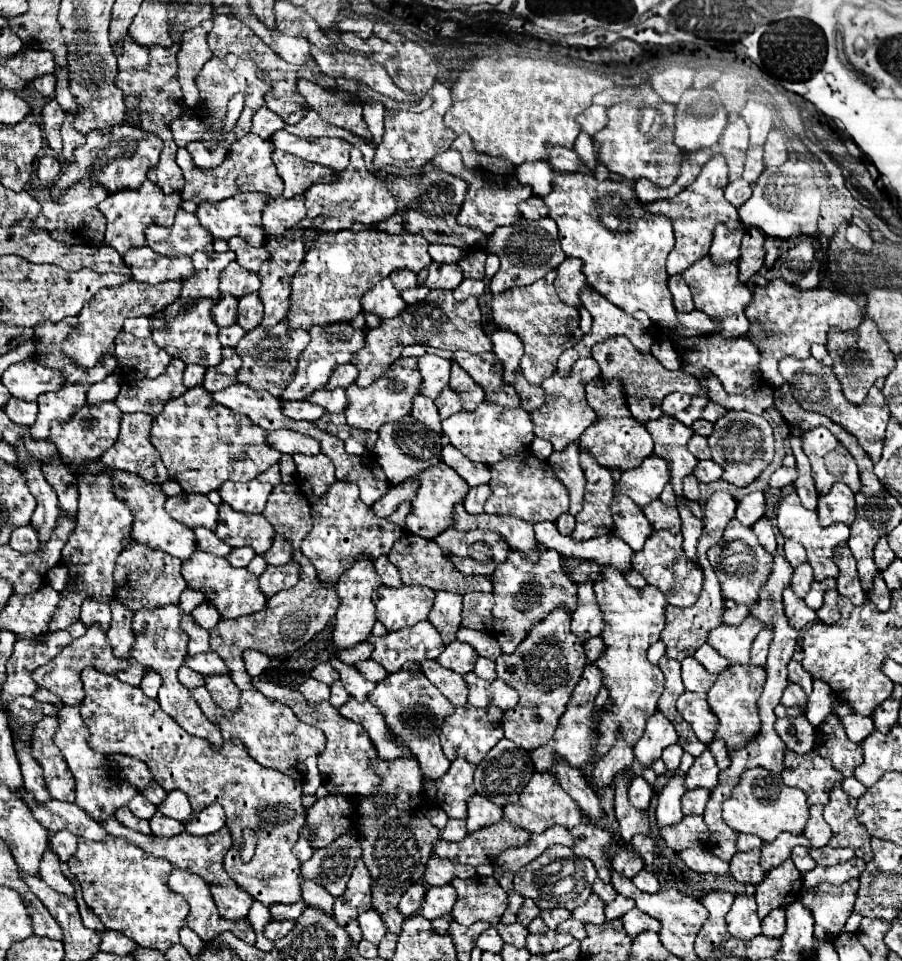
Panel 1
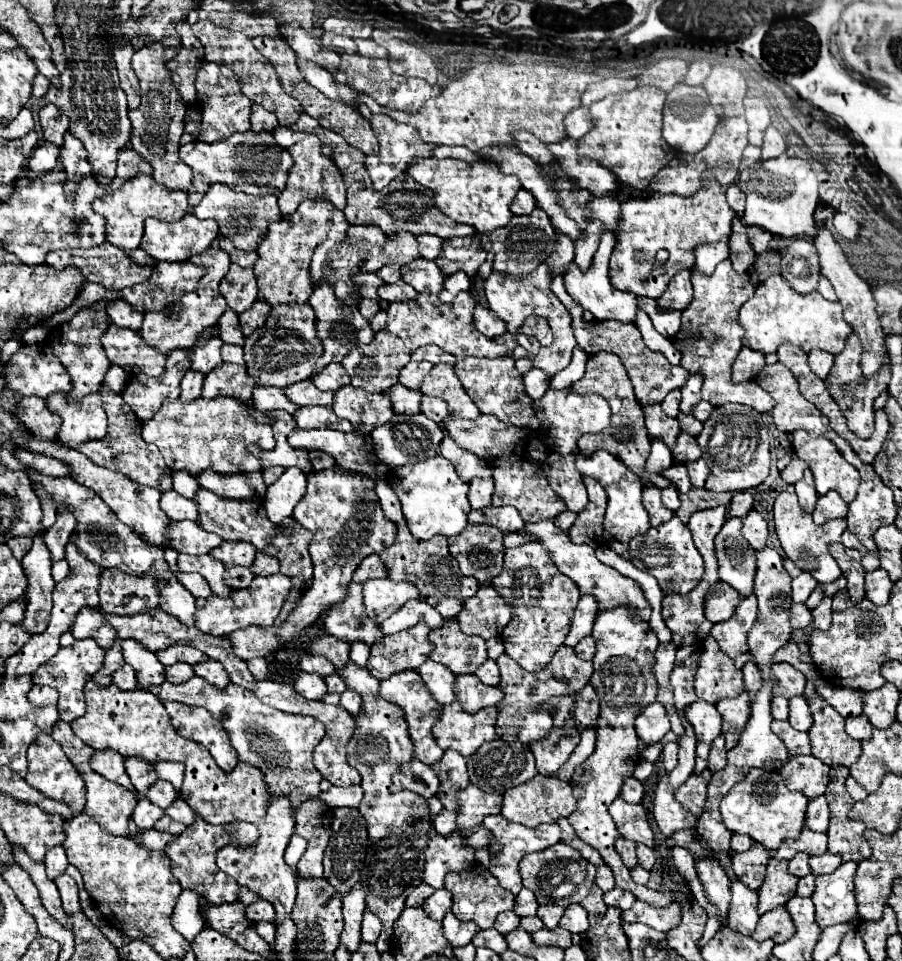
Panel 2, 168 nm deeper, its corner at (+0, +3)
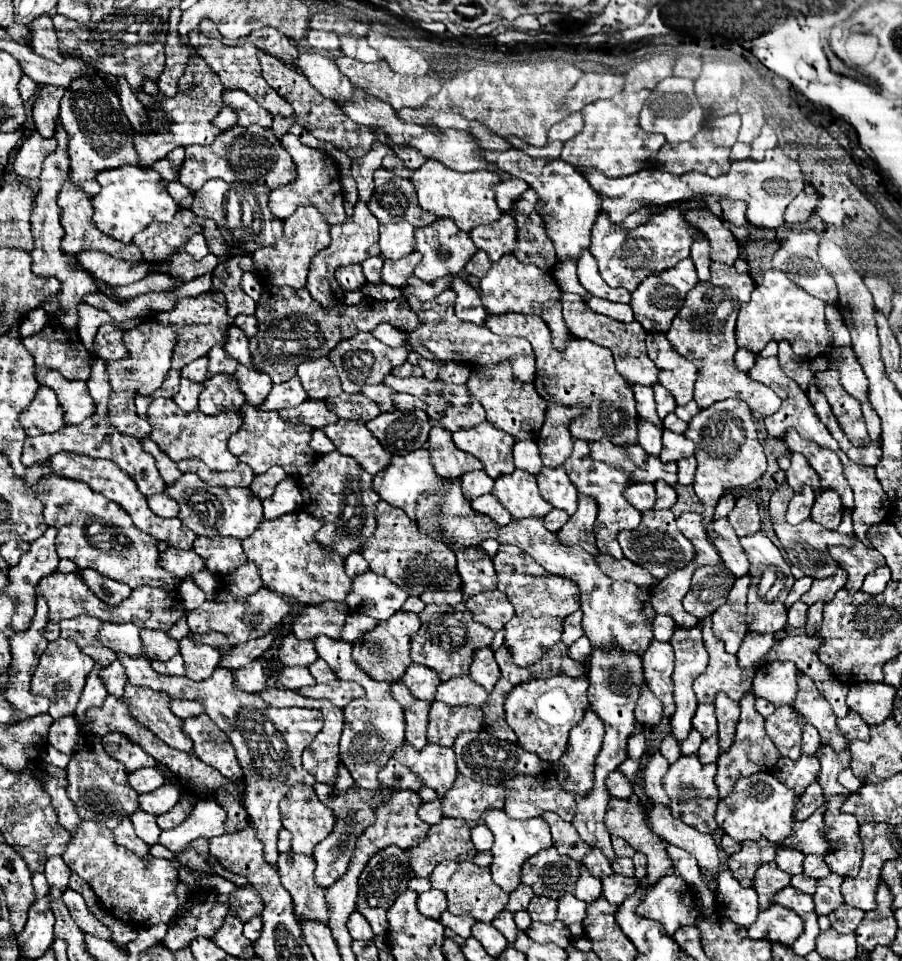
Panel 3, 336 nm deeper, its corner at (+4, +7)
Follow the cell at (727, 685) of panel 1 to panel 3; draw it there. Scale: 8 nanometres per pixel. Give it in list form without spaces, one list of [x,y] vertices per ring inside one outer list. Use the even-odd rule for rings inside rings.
[[[717,694],[715,698],[717,720],[719,720],[719,748],[725,752],[735,738],[735,728],[739,722],[739,702],[731,700],[727,694]]]

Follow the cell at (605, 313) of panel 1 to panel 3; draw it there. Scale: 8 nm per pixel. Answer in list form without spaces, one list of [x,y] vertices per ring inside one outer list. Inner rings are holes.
[[[511,148],[505,152],[481,152],[489,162],[497,164],[499,170],[525,180],[537,194],[539,194],[539,212],[543,214],[547,236],[553,240],[557,250],[557,260],[565,262],[571,260],[577,264],[581,252],[591,248],[591,228],[601,212],[601,200],[597,192],[589,186],[589,182],[567,162],[563,160],[545,160],[545,158],[531,158],[527,152]]]

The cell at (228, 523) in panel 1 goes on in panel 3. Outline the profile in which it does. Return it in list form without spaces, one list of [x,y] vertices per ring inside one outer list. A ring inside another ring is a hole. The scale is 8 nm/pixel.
[[[183,474],[173,486],[167,486],[165,492],[179,502],[179,520],[197,536],[233,536],[245,540],[255,532],[257,524],[263,522],[261,500],[253,496],[249,488],[213,488],[203,484],[195,474]]]

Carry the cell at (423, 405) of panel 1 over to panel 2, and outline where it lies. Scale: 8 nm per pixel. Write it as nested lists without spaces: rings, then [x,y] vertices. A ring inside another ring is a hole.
[[[395,384],[393,388],[385,390],[393,404],[395,414],[417,414],[419,412],[419,402],[421,402],[421,392],[409,390],[403,384]]]

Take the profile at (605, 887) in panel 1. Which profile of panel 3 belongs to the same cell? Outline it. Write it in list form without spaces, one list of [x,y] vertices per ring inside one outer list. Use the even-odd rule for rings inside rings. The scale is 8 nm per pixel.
[[[593,848],[581,862],[583,862],[583,866],[585,866],[595,878],[599,878],[599,880],[603,880],[603,878],[607,878],[607,876],[613,874],[609,860],[607,860],[607,858],[603,856],[603,852],[597,850],[597,848]]]

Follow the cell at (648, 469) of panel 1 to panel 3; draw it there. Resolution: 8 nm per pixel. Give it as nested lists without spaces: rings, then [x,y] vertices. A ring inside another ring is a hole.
[[[639,420],[639,446],[649,452],[651,456],[661,454],[661,428]]]

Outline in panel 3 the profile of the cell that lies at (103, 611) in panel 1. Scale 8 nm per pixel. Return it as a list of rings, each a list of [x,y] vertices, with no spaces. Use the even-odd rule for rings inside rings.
[[[75,616],[69,620],[61,620],[61,636],[63,638],[71,638],[77,642],[77,646],[91,656],[93,660],[97,660],[103,666],[109,666],[117,656],[105,648],[99,640],[97,640],[97,632],[101,628],[101,620],[97,620],[95,616]]]

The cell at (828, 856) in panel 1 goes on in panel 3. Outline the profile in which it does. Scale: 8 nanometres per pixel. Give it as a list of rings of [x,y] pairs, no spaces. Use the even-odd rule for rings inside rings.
[[[807,856],[803,862],[803,868],[805,868],[803,872],[811,878],[825,878],[831,874],[829,866],[825,864],[825,860],[821,856]]]

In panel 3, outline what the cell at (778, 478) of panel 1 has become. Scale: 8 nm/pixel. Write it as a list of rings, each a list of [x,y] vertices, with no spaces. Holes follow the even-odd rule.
[[[799,452],[791,454],[791,466],[787,470],[787,484],[795,490],[801,492],[801,488],[807,484],[811,486],[815,492],[819,492],[819,476],[817,472],[809,466],[809,462],[805,460],[805,456],[801,456]]]

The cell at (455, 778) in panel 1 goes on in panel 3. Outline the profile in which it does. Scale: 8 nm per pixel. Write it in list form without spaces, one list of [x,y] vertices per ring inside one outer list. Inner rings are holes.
[[[405,742],[397,748],[393,758],[417,772],[425,786],[433,788],[439,796],[445,796],[459,774],[453,748],[441,748],[439,744],[427,744],[423,750],[415,750]]]

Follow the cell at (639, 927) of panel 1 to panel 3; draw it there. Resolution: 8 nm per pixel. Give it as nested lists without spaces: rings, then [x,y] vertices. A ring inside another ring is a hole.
[[[677,874],[663,876],[655,886],[647,888],[637,906],[637,914],[661,922],[669,936],[673,936],[677,928],[695,924],[697,920],[693,892]]]

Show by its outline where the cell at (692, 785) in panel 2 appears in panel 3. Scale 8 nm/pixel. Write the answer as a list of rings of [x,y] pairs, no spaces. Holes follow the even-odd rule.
[[[681,756],[675,764],[671,764],[669,772],[663,778],[665,792],[671,798],[669,810],[673,818],[679,818],[685,824],[705,834],[713,834],[713,830],[717,828],[715,808],[719,802],[719,794],[715,786],[715,772],[717,772],[717,764],[701,764],[697,756]]]

